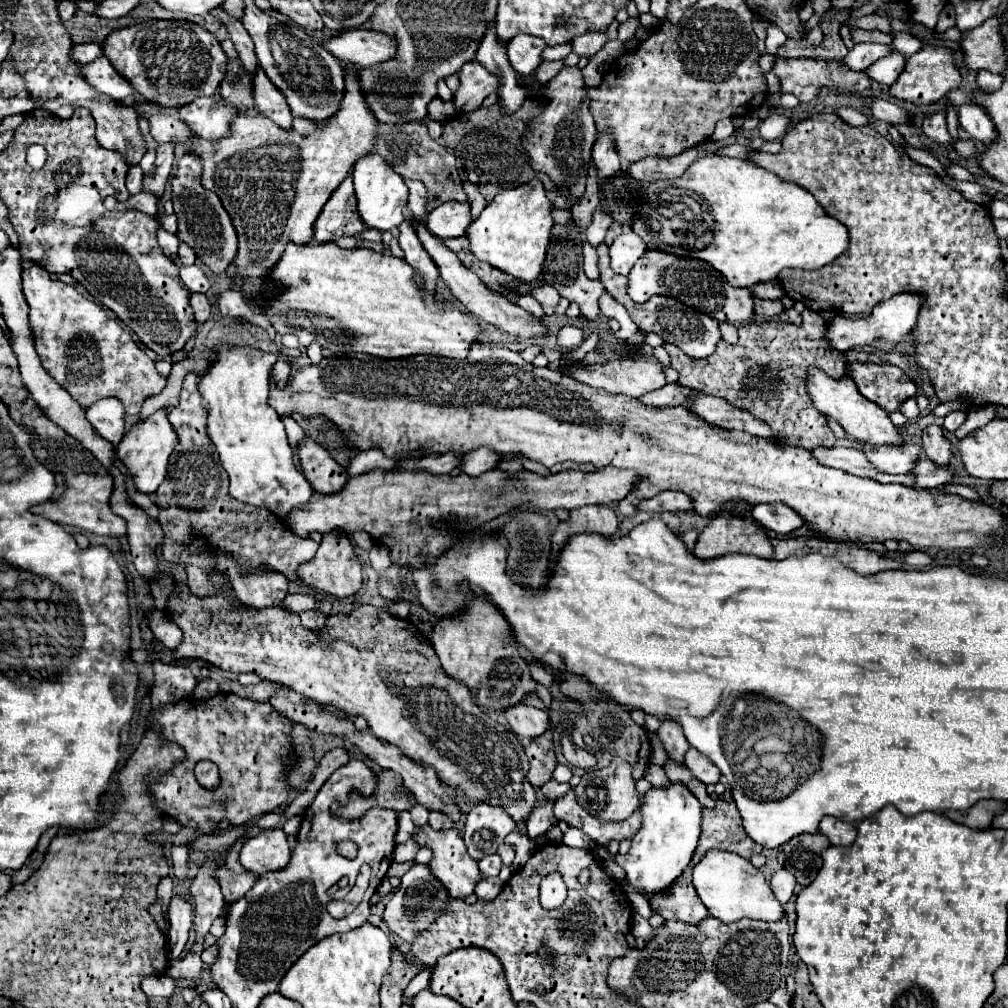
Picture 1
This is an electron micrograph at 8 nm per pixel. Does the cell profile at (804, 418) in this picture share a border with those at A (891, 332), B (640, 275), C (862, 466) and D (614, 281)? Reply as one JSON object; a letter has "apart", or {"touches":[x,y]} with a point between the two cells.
{"A":{"touches":[828,343]},"B":{"touches":[746,322]},"C":{"touches":[822,445]},"D":{"touches":[690,355]}}

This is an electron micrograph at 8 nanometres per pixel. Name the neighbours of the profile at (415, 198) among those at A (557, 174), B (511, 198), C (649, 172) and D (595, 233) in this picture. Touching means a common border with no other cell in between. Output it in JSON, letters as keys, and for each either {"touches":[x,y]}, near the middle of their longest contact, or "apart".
{"A":"apart","B":"apart","C":"apart","D":"apart"}

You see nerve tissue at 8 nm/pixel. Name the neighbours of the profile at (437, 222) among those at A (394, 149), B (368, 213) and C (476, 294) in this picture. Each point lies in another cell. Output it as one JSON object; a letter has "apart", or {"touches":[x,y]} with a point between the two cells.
{"A":{"touches":[449,201]},"B":"apart","C":{"touches":[432,233]}}

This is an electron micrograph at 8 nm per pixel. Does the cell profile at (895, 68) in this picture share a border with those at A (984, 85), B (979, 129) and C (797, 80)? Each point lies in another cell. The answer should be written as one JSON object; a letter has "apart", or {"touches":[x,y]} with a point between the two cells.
{"A":"apart","B":"apart","C":{"touches":[868,75]}}

